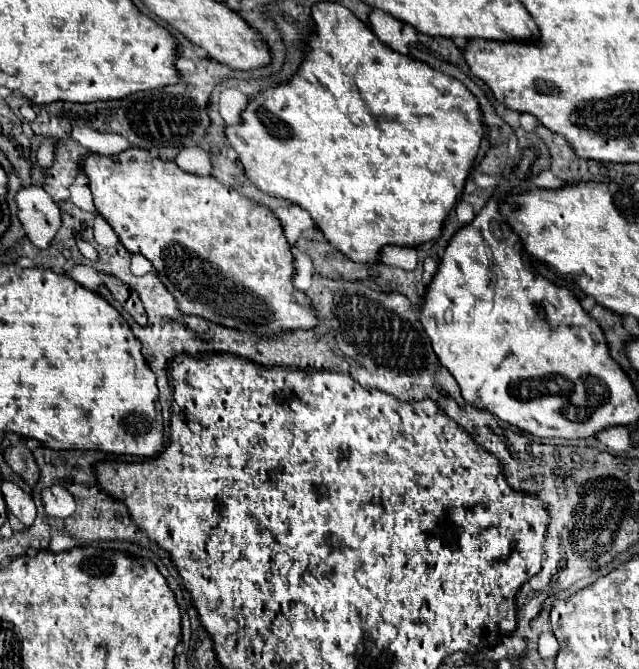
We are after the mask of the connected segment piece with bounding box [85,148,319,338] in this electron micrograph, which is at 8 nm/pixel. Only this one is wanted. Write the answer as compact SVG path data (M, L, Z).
M129 148L129 150L125 150L125 152L117 154L117 156L91 154L89 158L85 158L85 174L89 178L89 186L91 186L91 192L93 192L93 202L95 202L97 212L113 226L113 230L117 232L121 244L129 252L141 252L153 264L159 278L163 278L161 282L175 296L177 306L179 306L179 310L183 314L201 316L201 318L205 318L209 322L215 322L219 326L235 328L239 332L253 332L257 336L267 336L267 338L283 334L283 332L293 332L293 330L311 330L311 328L315 328L319 324L319 318L313 312L313 306L311 306L311 300L307 298L307 294L293 286L293 276L295 276L293 260L295 258L293 258L293 252L291 252L291 244L283 234L283 226L281 226L279 218L275 218L275 214L269 208L251 202L247 196L241 196L233 188L223 186L213 176L197 176L197 174L183 172L175 162L163 162L159 158L149 156L145 150L139 150L139 148Z

